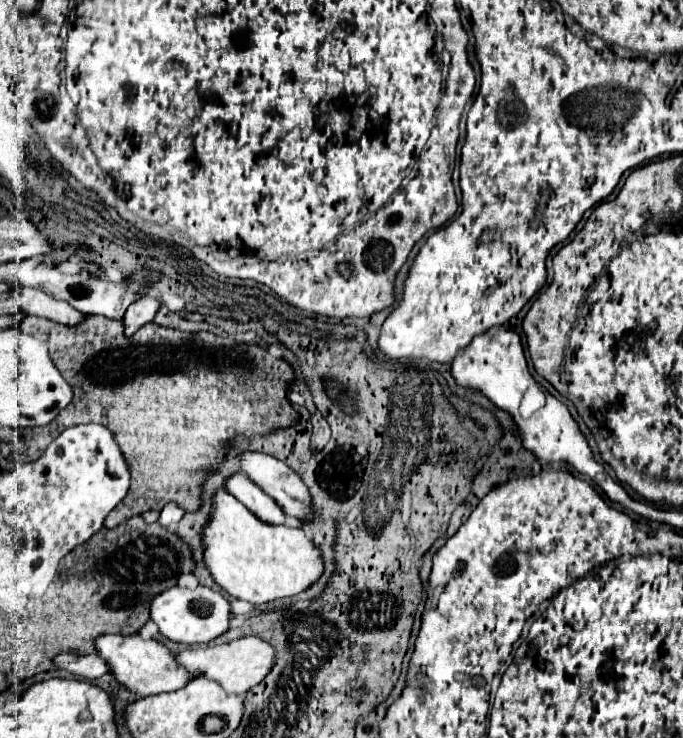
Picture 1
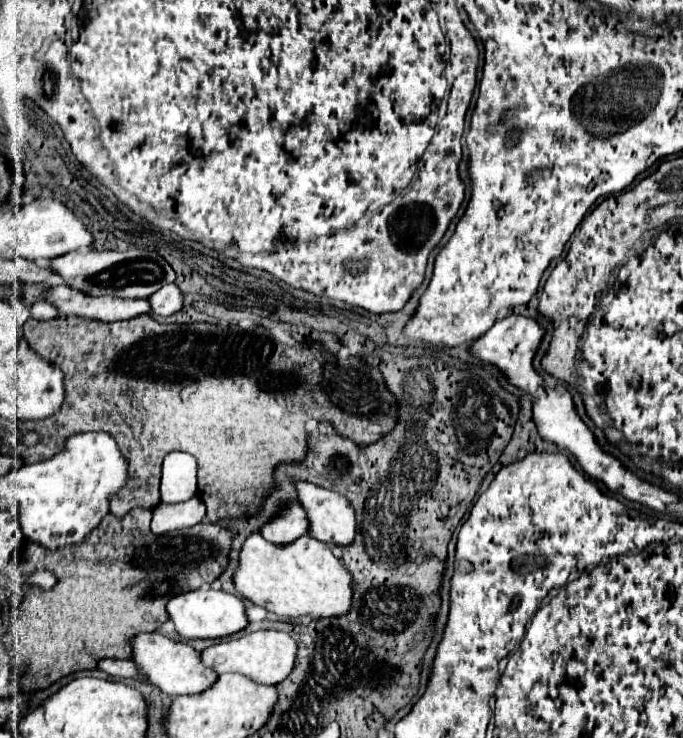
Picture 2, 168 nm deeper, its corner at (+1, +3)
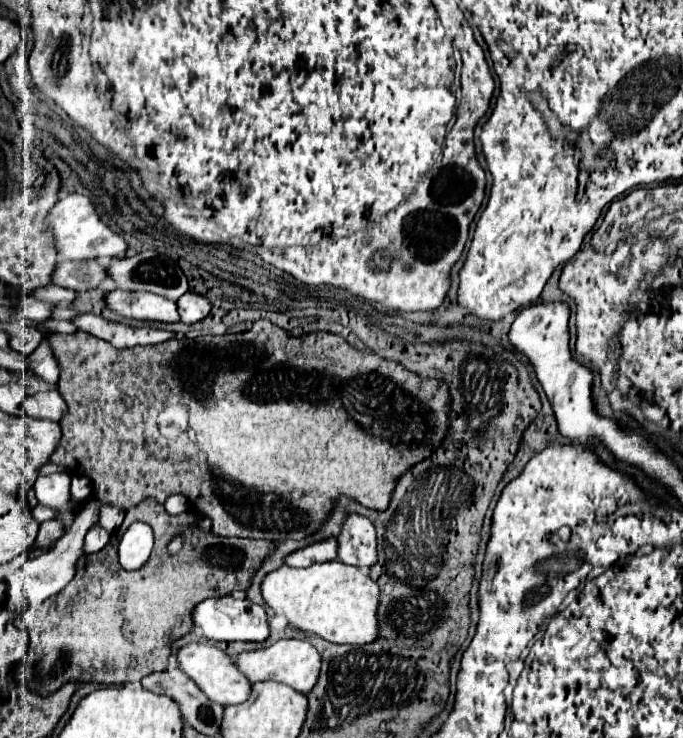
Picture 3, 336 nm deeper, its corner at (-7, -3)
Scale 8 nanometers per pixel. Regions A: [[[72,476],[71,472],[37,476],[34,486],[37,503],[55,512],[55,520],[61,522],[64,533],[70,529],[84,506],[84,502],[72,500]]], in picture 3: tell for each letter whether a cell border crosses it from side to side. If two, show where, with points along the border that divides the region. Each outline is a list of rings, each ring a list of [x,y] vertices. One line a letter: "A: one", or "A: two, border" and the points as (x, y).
A: one

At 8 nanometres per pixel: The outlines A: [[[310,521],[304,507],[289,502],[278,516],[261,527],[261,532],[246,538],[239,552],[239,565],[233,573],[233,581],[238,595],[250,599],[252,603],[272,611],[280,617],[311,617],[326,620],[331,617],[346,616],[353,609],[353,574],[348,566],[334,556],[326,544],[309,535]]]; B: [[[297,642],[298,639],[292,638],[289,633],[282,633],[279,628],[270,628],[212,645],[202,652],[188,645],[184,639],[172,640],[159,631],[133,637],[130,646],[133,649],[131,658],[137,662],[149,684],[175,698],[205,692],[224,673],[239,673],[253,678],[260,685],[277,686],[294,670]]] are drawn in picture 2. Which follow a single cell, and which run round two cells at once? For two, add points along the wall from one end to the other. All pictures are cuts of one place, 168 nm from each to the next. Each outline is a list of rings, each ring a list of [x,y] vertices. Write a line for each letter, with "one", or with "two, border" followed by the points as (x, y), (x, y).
A: two, border (261, 532), (261, 536), (268, 543), (278, 545), (290, 543), (300, 536), (308, 534)
B: two, border (201, 652), (201, 660), (219, 675)

